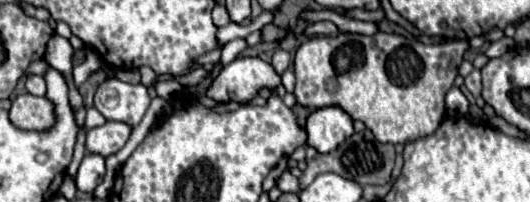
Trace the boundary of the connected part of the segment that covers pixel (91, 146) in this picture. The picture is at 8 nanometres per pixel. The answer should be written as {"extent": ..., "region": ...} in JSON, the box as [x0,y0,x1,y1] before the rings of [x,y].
{"extent":[85,122,131,156],"region":[[[105,122],[103,126],[97,126],[87,132],[87,142],[85,148],[91,154],[99,156],[111,156],[123,148],[131,134],[131,128],[121,122]]]}

